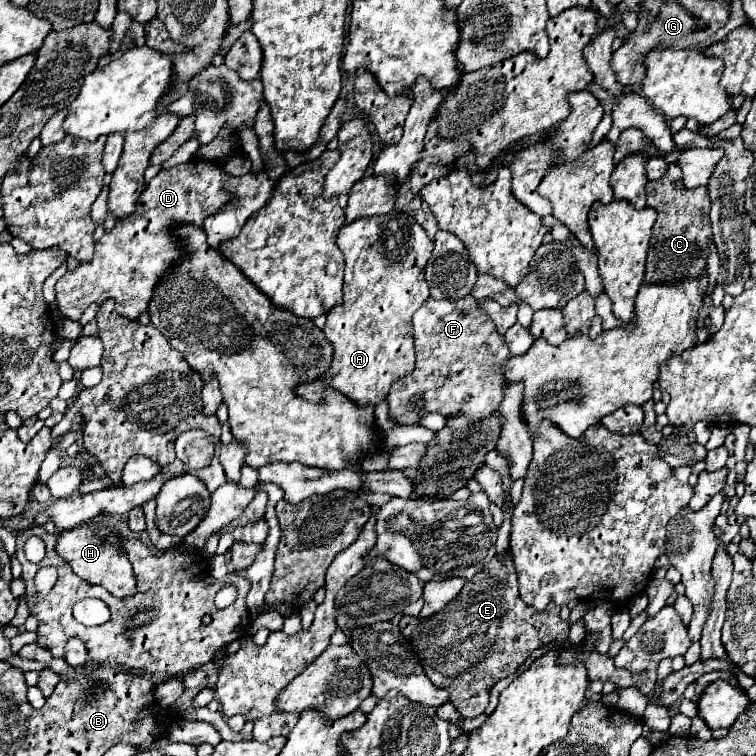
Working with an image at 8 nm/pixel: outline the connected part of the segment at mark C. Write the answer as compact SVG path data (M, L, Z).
M672 163L662 179L648 181L646 195L648 195L648 207L658 211L658 221L650 237L644 283L650 285L664 281L678 281L680 277L704 275L708 267L706 245L712 239L712 225L710 225L712 199L708 197L708 189L706 187L688 189L682 181L680 167Z

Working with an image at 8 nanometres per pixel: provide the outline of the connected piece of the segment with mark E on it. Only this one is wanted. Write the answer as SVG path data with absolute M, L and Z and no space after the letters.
M494 555L494 559L480 571L476 577L468 579L464 583L464 589L450 601L442 611L442 633L420 633L422 631L422 619L404 615L400 621L400 629L406 635L406 639L412 643L414 651L418 653L418 659L426 671L426 677L436 683L440 689L446 689L450 693L448 701L458 709L458 713L466 719L478 717L484 713L488 705L490 689L504 677L516 673L516 669L528 659L528 655L544 647L552 641L566 641L570 623L560 619L560 607L548 605L544 611L536 611L530 605L524 605L524 601L518 595L518 581L516 581L516 567L512 565L512 555Z

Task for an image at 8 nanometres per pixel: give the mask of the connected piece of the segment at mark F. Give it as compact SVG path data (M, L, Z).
M468 295L464 299L428 299L412 319L414 325L414 341L416 341L416 369L396 381L388 395L390 417L400 425L418 425L418 421L428 413L442 415L464 415L470 419L480 419L498 409L504 399L504 379L500 373L502 363L510 357L508 347L504 345L504 337L492 329L486 313L478 307L478 301Z

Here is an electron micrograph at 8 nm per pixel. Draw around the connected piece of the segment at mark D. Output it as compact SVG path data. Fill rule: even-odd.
M192 159L184 165L162 169L142 191L136 211L120 219L110 233L104 233L96 243L94 257L88 263L80 263L72 273L66 273L56 283L56 301L64 317L80 321L84 309L92 303L102 305L106 299L114 299L118 313L128 319L138 319L150 303L154 285L172 265L180 259L180 241L172 235L174 223L202 225L208 215L214 215L228 203L228 193L222 191L228 173L204 159ZM186 167L200 167L194 171L184 171Z

